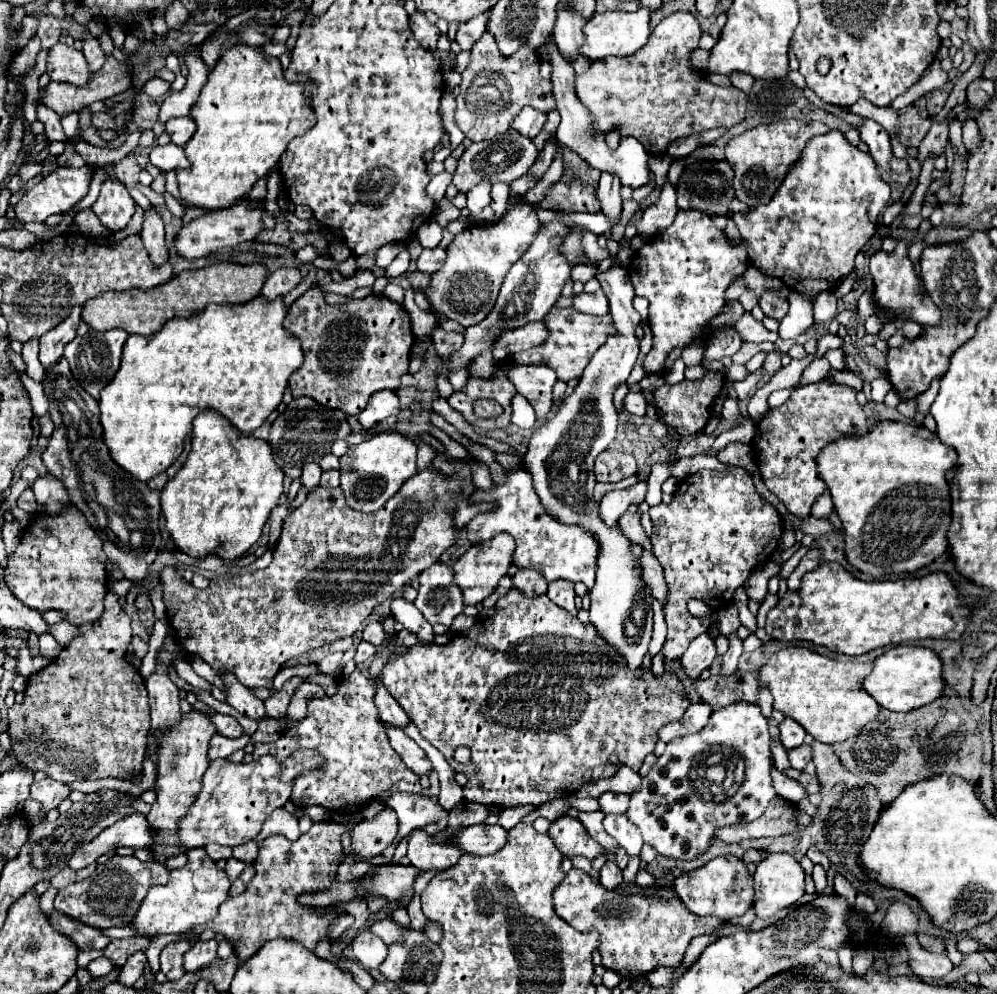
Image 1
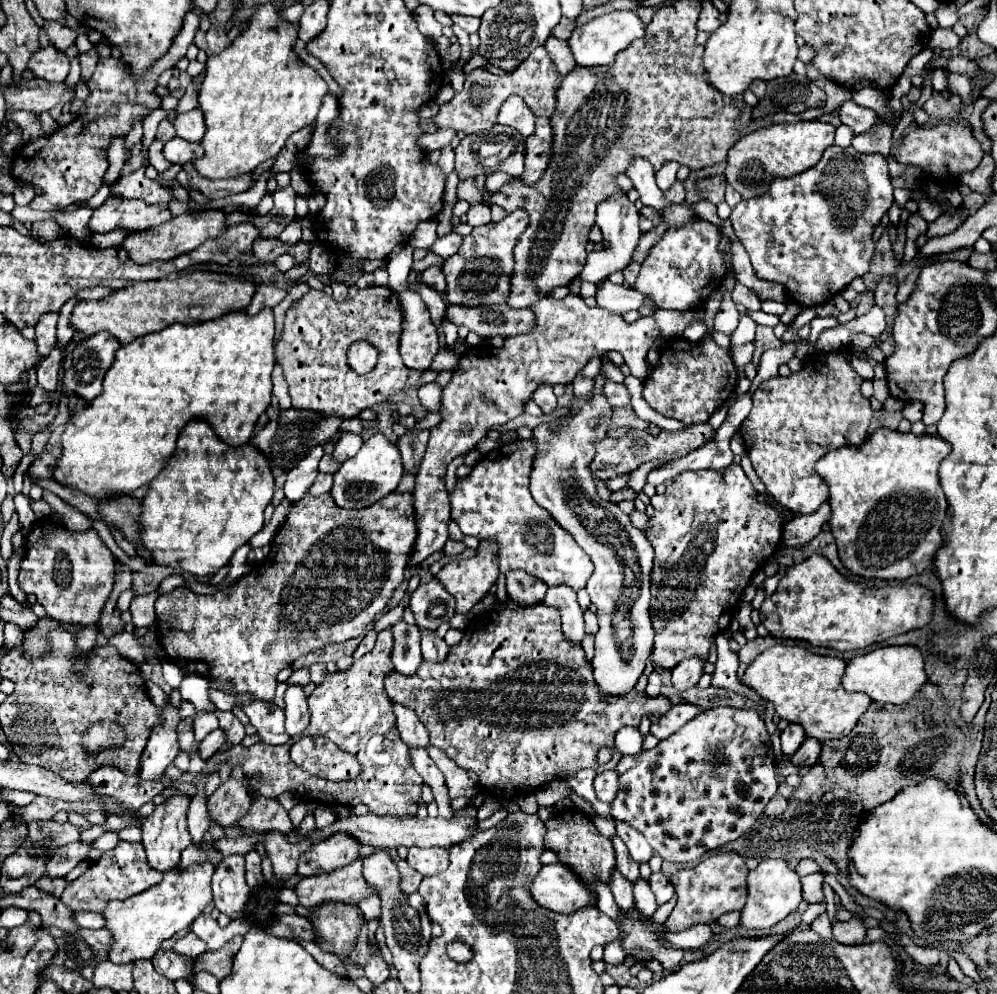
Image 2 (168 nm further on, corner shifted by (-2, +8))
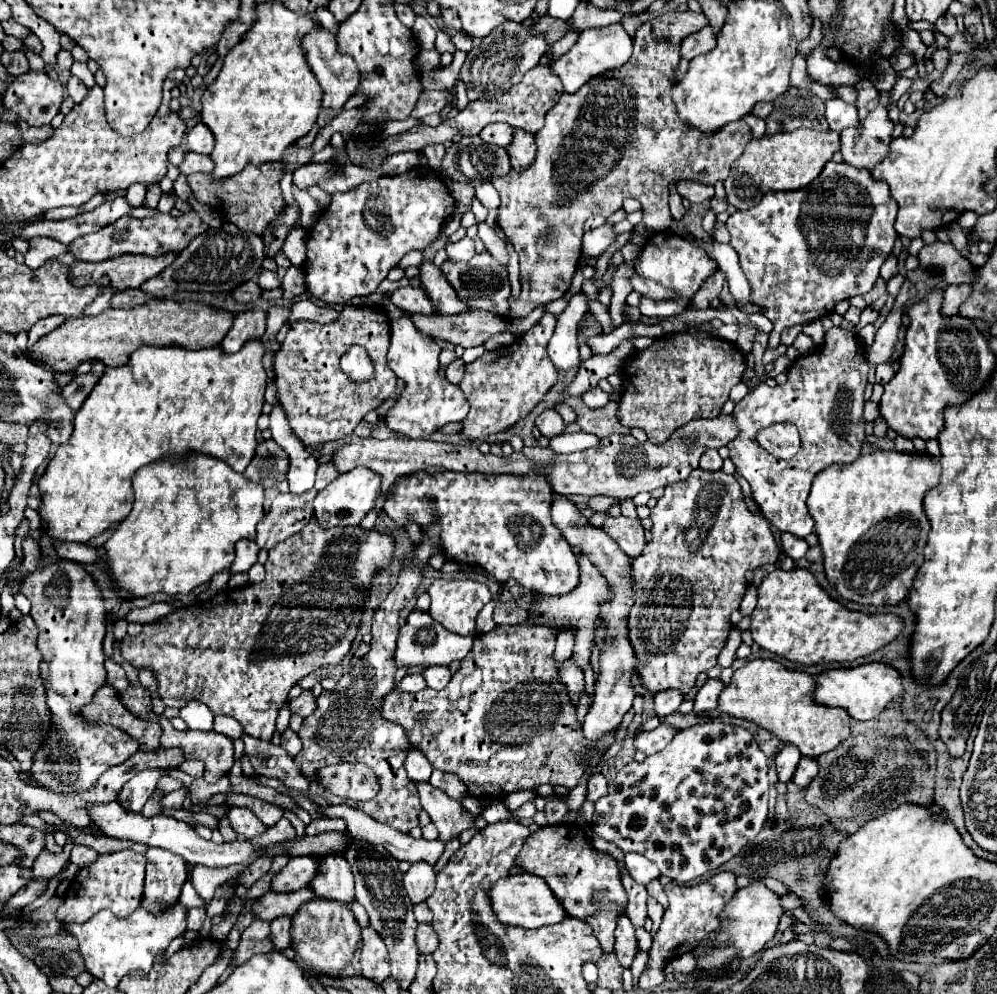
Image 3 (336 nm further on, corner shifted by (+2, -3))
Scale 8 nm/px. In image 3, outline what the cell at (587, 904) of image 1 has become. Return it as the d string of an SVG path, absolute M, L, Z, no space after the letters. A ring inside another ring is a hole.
M530 873L512 875L508 879L496 881L490 889L490 901L492 901L494 913L498 915L498 921L504 925L520 925L528 929L538 929L544 925L562 923L568 917L568 913L564 913L562 903L546 887L544 879L540 879L538 875L530 875Z

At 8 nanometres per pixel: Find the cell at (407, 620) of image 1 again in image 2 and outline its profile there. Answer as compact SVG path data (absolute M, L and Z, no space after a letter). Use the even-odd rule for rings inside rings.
M422 632L422 656L430 662L444 662L450 652L450 646L438 638L434 632Z

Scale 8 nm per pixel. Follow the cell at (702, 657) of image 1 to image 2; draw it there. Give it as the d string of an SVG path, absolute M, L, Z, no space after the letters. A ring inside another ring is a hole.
M690 658L690 660L682 660L674 670L672 670L672 686L678 692L684 692L692 686L696 686L696 682L702 676L702 666L704 662L700 658Z

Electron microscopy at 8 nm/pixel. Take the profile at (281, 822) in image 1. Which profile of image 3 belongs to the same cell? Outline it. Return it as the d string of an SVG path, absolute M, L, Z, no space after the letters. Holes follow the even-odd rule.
M232 807L230 813L230 825L232 829L244 837L244 839L254 839L254 837L260 837L264 835L264 831L268 829L250 809L242 809L242 807Z

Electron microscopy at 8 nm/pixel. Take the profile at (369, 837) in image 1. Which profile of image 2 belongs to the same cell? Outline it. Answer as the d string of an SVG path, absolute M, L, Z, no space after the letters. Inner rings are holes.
M334 834L328 840L322 840L310 848L310 852L304 852L298 860L298 876L314 876L332 872L336 868L342 868L346 864L352 864L356 860L356 854L360 850L360 842L354 840L348 834Z

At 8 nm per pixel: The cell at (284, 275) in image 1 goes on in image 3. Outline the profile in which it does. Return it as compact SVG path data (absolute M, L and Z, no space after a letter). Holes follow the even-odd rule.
M256 309L256 311L244 311L240 315L236 315L232 329L228 331L228 335L222 341L222 349L226 353L236 353L244 341L254 339L254 337L262 337L266 331L266 311Z

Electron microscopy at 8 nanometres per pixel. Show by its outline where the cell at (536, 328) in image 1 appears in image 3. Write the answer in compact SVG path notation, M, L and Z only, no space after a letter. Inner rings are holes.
M466 311L456 315L412 315L416 327L434 339L462 347L478 347L490 337L510 329L510 319L488 315L488 311Z

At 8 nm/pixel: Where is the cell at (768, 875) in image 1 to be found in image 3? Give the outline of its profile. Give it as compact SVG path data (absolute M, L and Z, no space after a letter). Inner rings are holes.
M752 881L748 887L738 889L734 899L722 911L722 925L706 939L706 955L698 955L698 967L712 971L720 969L724 963L732 961L734 957L750 957L756 955L778 931L780 917L784 915L784 907L780 895L770 891L762 881Z

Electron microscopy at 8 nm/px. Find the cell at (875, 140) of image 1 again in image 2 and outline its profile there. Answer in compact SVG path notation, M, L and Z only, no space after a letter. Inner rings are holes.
M846 100L842 106L840 106L840 122L850 126L854 130L854 134L860 134L860 132L868 132L874 124L876 124L876 112L870 110L870 108L862 108L858 106L854 100Z

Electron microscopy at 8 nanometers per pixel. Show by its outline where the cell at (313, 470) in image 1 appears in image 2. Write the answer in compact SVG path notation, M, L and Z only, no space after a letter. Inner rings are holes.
M322 446L314 448L314 454L310 458L300 460L300 464L296 464L296 468L292 468L286 476L286 484L284 484L284 494L288 500L300 500L308 488L312 486L312 482L318 476L318 462L322 458L324 450Z

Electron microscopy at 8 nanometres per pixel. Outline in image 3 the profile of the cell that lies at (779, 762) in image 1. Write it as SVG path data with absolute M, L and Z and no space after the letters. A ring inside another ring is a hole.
M708 679L700 687L700 691L698 691L696 699L694 699L694 711L696 713L714 711L718 707L718 697L720 697L722 689L724 689L724 683L720 679Z

